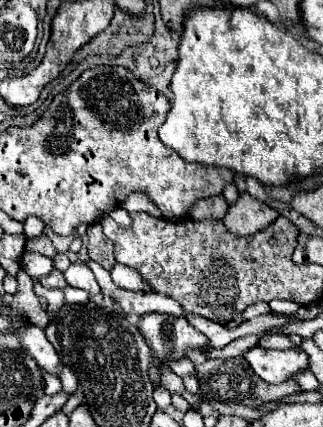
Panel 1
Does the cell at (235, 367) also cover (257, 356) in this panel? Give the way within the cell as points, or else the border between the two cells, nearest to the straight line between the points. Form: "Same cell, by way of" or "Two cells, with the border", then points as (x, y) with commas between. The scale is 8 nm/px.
Two cells, with the border (243, 356), (248, 361), (249, 367), (252, 367), (252, 370), (262, 380), (270, 384), (280, 384), (280, 382), (291, 379)

